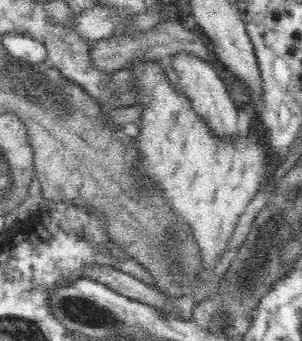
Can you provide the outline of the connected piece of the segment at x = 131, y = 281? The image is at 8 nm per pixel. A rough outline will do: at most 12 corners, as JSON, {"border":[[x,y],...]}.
{"border":[[88,266],[86,278],[166,313],[165,294],[110,266]]}

